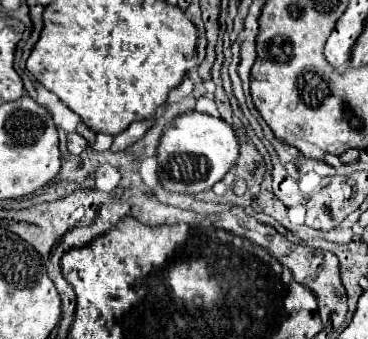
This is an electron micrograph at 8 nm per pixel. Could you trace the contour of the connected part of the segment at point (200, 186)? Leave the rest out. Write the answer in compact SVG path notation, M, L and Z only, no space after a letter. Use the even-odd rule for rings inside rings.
M193 111L179 115L163 133L161 143L157 147L157 159L159 179L165 189L195 195L211 189L217 181L225 177L227 171L235 167L239 159L239 141L227 121Z

